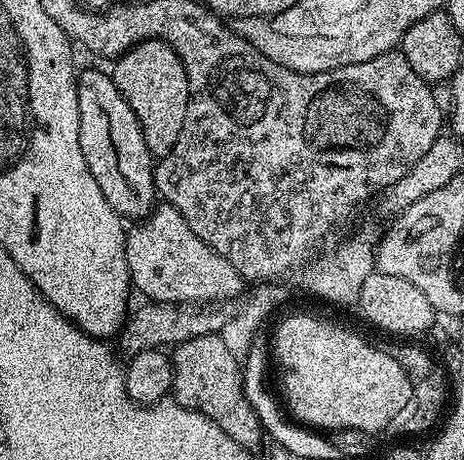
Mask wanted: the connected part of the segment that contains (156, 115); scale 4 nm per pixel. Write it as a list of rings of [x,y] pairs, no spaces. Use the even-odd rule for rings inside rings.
[[[140,40],[118,57],[114,64],[115,68],[110,69],[111,77],[125,102],[129,102],[135,112],[137,122],[141,126],[141,134],[145,138],[145,146],[150,150],[152,157],[170,156],[173,146],[177,146],[177,138],[181,138],[181,126],[185,126],[187,104],[191,100],[189,82],[181,58],[163,40]]]

